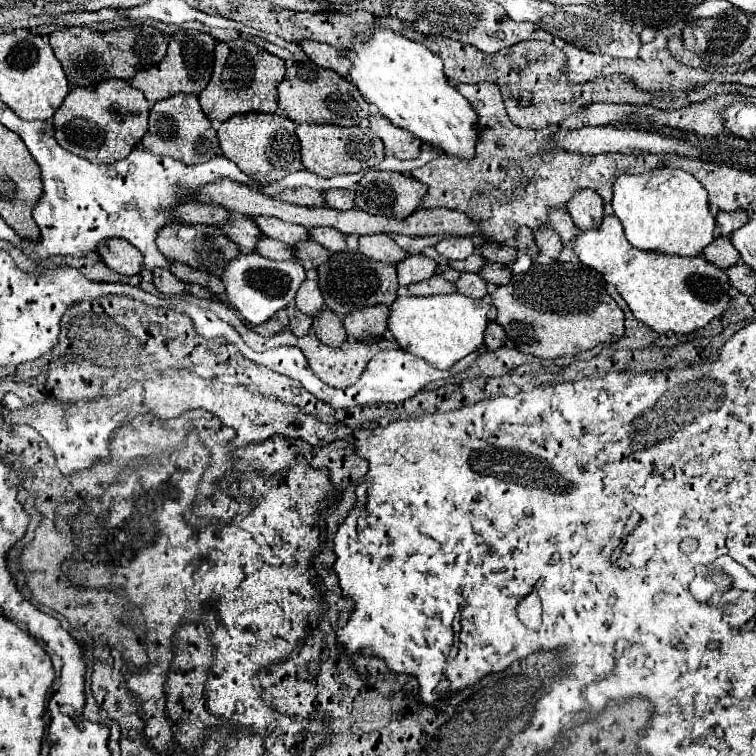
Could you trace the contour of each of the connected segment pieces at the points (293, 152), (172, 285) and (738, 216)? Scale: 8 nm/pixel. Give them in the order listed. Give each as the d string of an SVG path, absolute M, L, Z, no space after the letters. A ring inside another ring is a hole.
M249 112L243 116L231 116L231 120L225 120L217 130L217 138L225 158L235 162L241 172L255 178L259 184L269 184L301 168L299 138L295 134L295 128L297 124L283 114Z
M157 268L153 272L153 284L159 292L171 296L171 294L181 294L185 292L185 282L181 282L179 278L175 278L169 270L163 270L163 268Z
M735 210L735 212L719 212L717 216L715 216L715 220L717 220L717 232L719 232L719 236L729 236L733 230L737 230L737 228L741 228L745 222L747 222L747 212L745 210Z

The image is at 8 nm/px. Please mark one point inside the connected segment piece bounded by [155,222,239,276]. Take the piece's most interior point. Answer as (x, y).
(210, 251)

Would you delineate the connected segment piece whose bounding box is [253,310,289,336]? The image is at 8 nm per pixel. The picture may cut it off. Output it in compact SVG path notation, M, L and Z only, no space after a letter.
M279 310L271 320L267 320L267 324L257 324L257 326L253 326L253 330L257 334L261 334L261 336L273 336L273 334L281 332L287 324L289 324L287 312L285 310Z

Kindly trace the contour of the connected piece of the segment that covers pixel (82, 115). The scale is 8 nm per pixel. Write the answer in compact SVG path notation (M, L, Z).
M105 80L93 88L73 88L53 116L55 138L65 150L81 158L95 164L111 164L127 158L145 136L149 110L151 106L143 92L123 80Z

